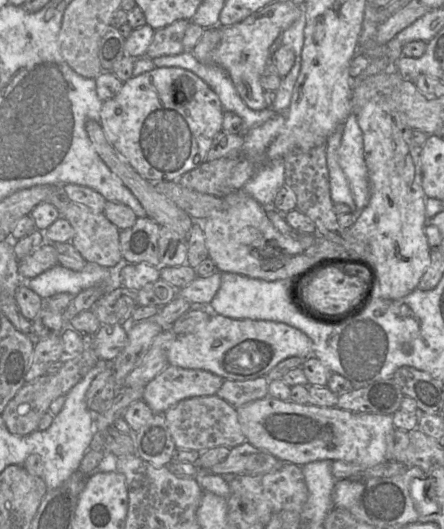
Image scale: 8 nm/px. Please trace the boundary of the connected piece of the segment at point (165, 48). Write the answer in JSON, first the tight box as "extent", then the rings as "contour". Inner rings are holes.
{"extent":[145,20,190,59],"contour":[[[177,20],[170,25],[155,30],[145,56],[155,59],[161,56],[183,53],[185,51],[183,38],[190,22],[189,20]]]}

